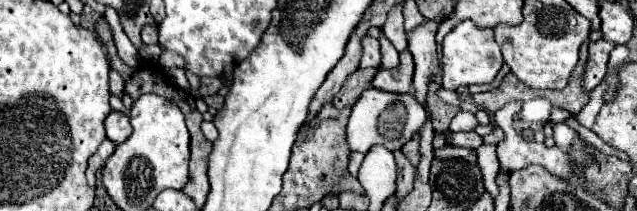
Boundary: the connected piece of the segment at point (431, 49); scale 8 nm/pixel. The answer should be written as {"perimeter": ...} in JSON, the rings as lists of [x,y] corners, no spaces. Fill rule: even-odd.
{"perimeter":[[[426,19],[420,23],[408,37],[408,51],[414,57],[414,97],[424,103],[428,81],[434,79],[436,71],[440,69],[438,61],[438,45],[436,45],[436,31],[438,23]]]}

